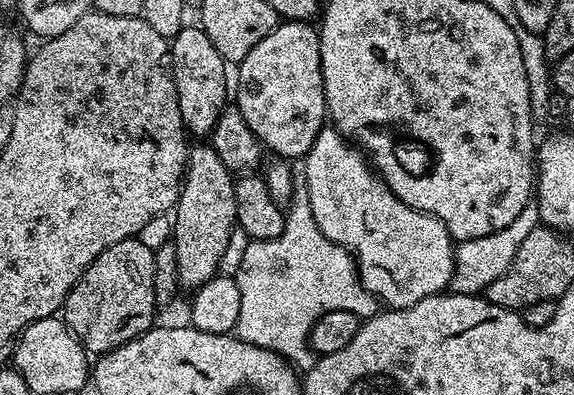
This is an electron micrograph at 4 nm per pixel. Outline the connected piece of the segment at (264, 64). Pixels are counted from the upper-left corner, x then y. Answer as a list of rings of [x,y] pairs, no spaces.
[[[302,20],[277,23],[275,30],[240,61],[238,71],[234,76],[234,107],[242,110],[246,126],[254,130],[261,145],[281,158],[307,156],[326,124],[319,31]]]

